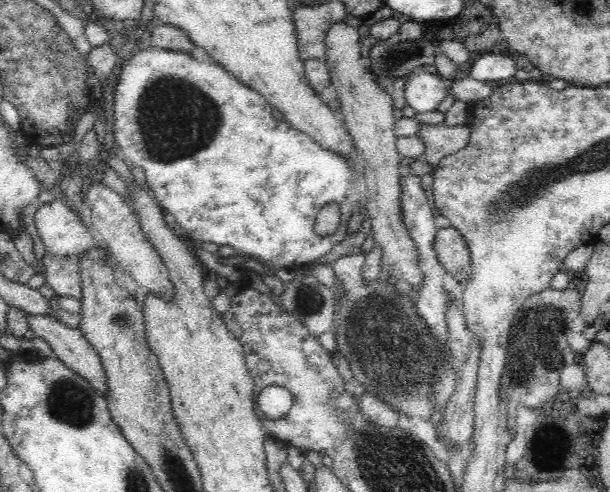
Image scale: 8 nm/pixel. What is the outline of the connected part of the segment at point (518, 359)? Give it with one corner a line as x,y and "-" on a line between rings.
550,287
526,299
511,321
505,369
498,398
502,408
508,413
506,427
512,433
512,441
518,429
516,409
519,405
525,409
540,410
542,405
560,392
562,369
566,365
575,364
576,357
566,338
572,333
570,325
578,317
580,309
581,296
578,291
568,288
556,291

